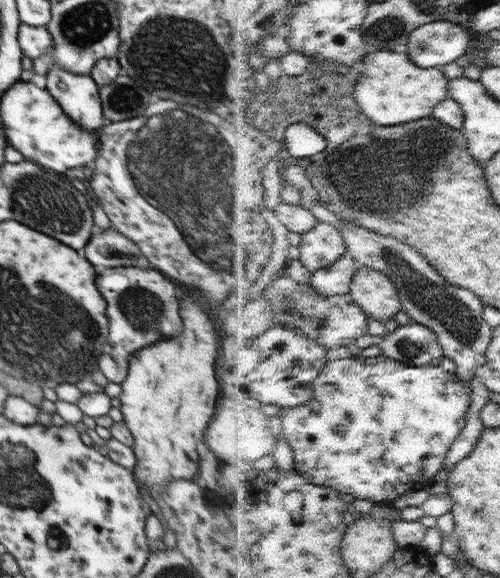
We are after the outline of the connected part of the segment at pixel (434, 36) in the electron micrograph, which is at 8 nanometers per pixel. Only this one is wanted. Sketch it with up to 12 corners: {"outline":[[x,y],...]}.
{"outline":[[432,22],[411,34],[409,54],[425,68],[461,63],[475,36],[460,23]]}

